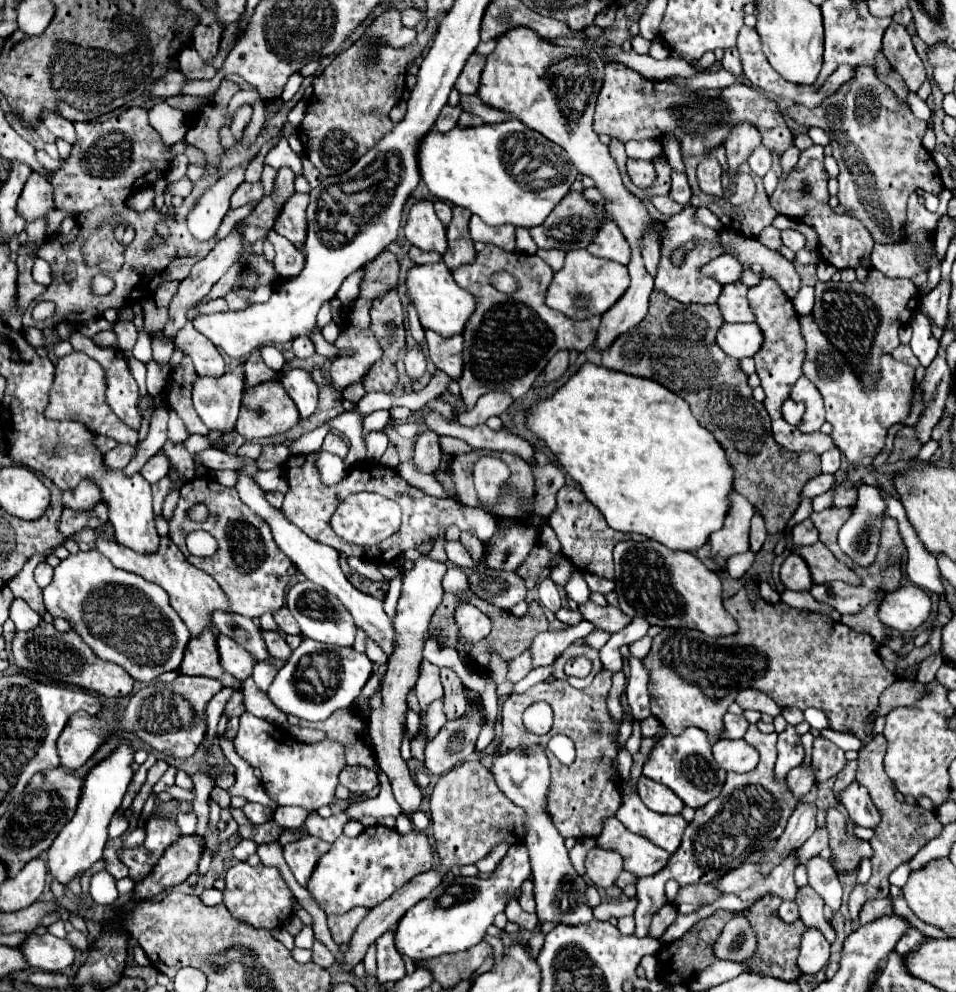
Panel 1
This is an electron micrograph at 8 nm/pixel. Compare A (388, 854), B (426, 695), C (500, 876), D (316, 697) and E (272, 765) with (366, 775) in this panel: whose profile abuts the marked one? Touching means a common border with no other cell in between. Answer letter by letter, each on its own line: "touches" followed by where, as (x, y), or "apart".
A: apart
B: apart
C: apart
D: apart
E: touches (339, 773)

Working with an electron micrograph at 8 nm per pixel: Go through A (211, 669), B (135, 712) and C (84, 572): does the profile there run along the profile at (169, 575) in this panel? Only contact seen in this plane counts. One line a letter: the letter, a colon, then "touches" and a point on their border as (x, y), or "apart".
A: touches (203, 632)
B: apart
C: touches (148, 581)

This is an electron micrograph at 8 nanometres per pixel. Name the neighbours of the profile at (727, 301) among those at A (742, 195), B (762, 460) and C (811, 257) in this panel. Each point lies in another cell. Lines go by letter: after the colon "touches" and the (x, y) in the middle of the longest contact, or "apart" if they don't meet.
A: apart
B: touches (720, 312)
C: apart

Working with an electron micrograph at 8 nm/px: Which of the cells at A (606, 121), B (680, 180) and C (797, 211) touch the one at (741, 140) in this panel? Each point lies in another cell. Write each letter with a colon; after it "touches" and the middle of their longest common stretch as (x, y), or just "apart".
A: touches (748, 123)
B: apart
C: apart

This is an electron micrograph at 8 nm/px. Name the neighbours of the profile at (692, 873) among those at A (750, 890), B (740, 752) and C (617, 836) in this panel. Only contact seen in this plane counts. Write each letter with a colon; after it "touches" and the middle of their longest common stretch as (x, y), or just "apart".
A: touches (730, 869)
B: touches (756, 764)
C: touches (657, 871)

